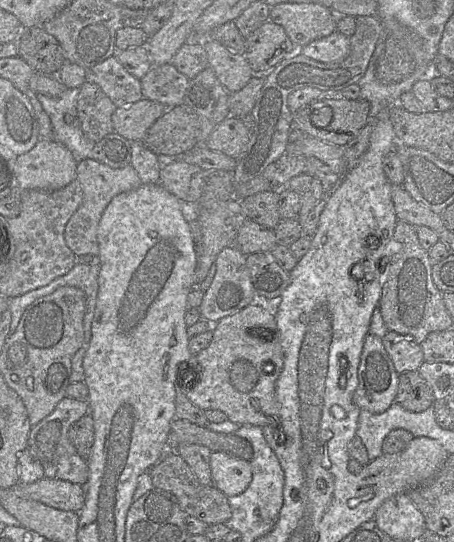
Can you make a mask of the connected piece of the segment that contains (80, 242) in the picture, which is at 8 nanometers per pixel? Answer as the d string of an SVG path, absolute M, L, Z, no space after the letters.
M91 158L78 162L76 179L82 187L82 203L68 221L64 238L67 246L77 257L84 255L97 257L99 254L97 229L104 210L113 197L123 192L136 190L142 182L131 164L124 168L115 169Z

